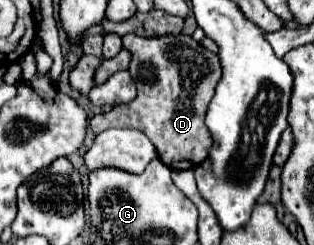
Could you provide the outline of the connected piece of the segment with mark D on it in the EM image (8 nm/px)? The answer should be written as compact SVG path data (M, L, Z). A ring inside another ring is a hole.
M130 33L122 37L122 45L132 55L128 71L138 83L138 97L126 105L112 107L108 113L94 115L88 121L90 131L98 135L110 127L138 129L152 141L162 163L174 171L192 169L202 163L212 145L204 115L222 75L218 55L184 33L160 37L138 37Z

